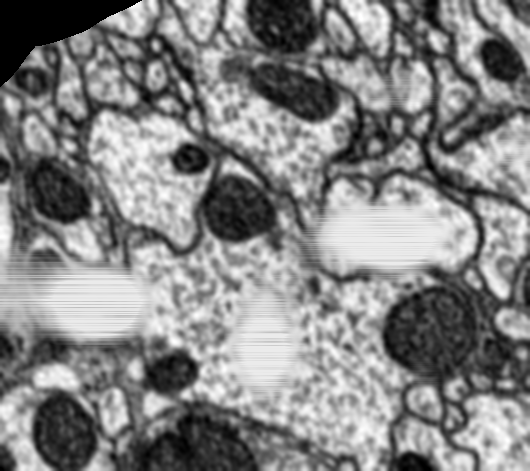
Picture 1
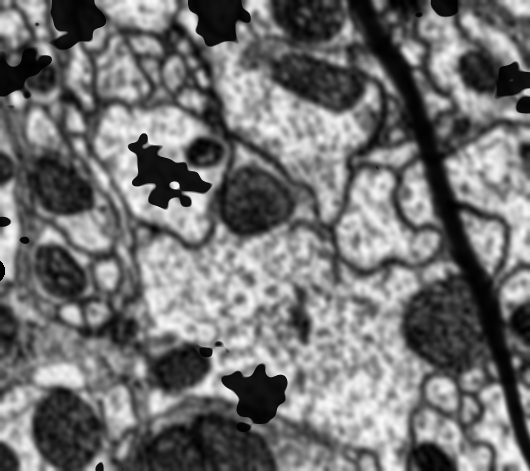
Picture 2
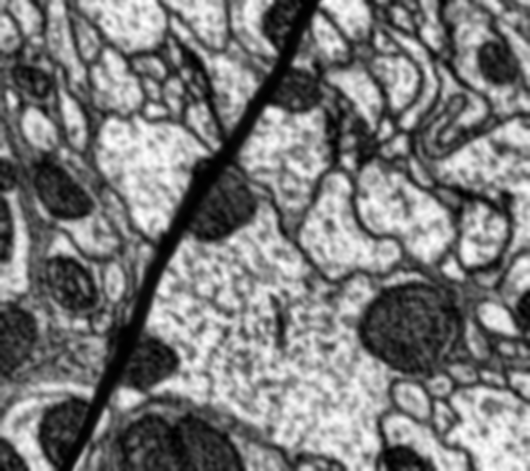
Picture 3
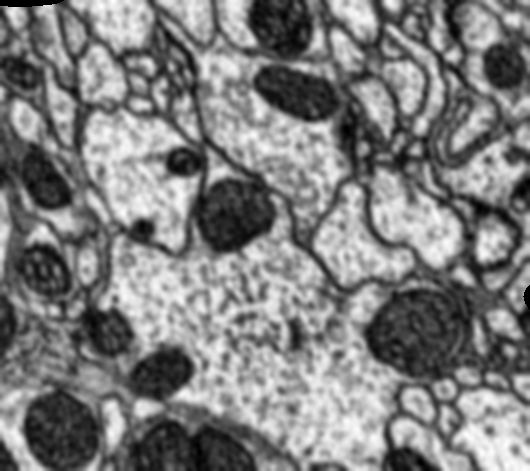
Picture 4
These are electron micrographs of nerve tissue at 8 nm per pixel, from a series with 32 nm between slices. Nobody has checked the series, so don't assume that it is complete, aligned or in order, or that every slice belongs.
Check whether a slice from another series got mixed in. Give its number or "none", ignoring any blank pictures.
none

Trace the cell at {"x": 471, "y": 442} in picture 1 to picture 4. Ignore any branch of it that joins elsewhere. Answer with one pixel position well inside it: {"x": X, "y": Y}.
{"x": 507, "y": 440}

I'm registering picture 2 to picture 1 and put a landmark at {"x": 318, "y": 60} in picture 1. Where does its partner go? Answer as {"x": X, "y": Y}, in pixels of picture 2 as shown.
{"x": 344, "y": 48}

